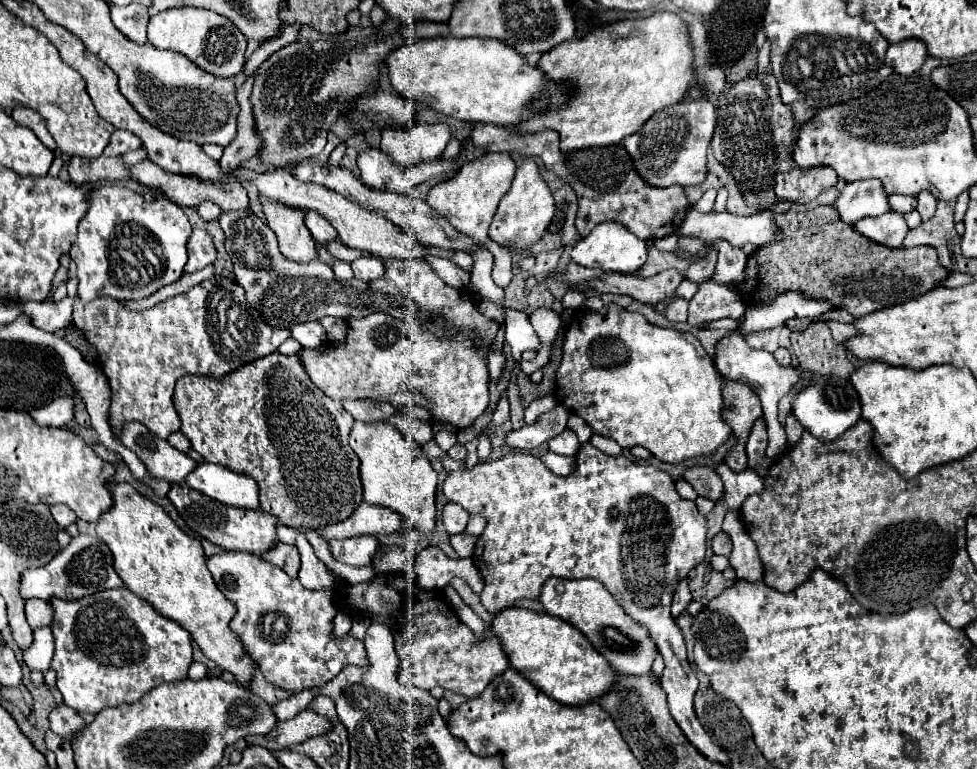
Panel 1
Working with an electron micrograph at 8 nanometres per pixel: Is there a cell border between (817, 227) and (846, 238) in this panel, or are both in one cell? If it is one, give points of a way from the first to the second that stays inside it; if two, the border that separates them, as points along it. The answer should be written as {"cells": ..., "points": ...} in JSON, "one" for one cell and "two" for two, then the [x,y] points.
{"cells":"one","points":[[831,231]]}

